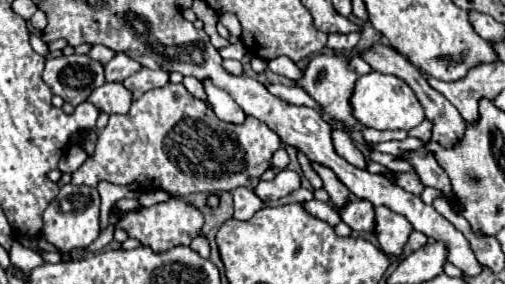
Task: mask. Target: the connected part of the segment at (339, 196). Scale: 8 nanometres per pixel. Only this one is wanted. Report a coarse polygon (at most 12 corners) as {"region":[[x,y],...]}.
{"region":[[313,164],[329,192],[333,206],[343,208],[349,190],[337,180],[335,172]]}

